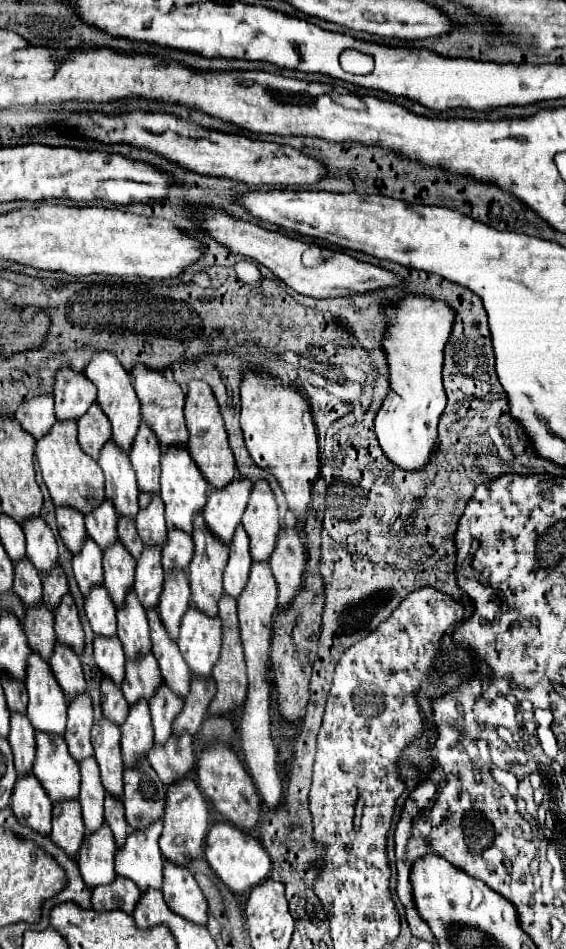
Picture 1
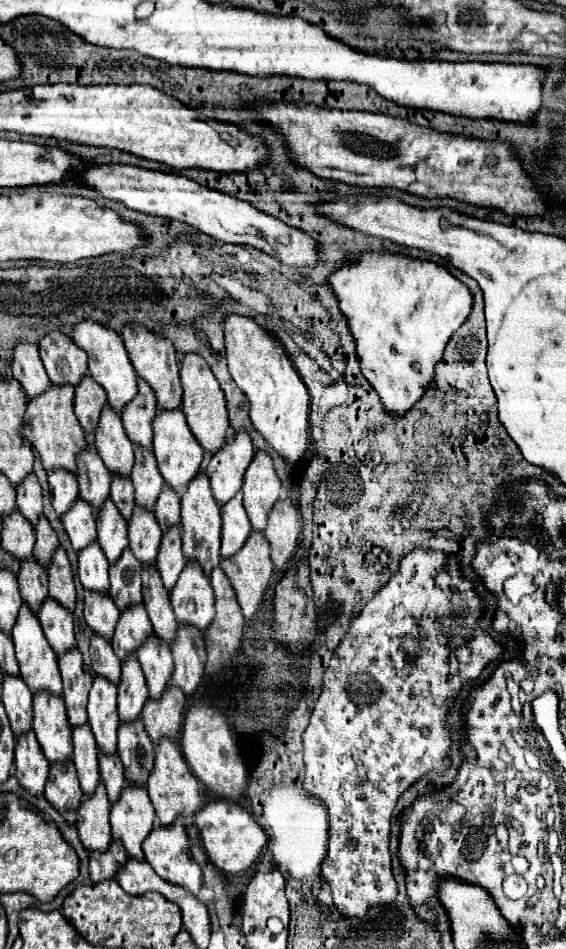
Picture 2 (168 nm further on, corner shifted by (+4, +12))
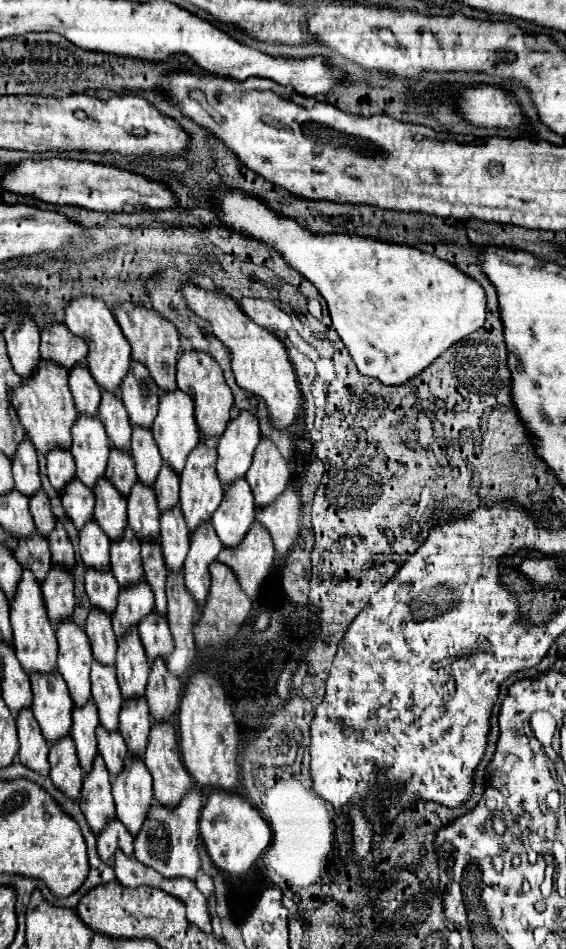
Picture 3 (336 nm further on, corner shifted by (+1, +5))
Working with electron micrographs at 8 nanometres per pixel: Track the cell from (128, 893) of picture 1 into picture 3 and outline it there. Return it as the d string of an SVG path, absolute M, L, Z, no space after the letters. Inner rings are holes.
M112 821L100 835L98 835L98 855L104 863L112 863L112 857L116 851L122 851L124 855L132 855L134 851L134 837L124 829L120 821Z

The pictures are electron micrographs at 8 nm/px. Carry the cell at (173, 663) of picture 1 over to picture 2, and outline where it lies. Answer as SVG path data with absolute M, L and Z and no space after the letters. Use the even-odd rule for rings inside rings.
M153 564L143 566L143 602L149 612L149 620L153 624L155 634L167 644L171 644L175 638L177 620L171 608L169 592L165 590L161 576L157 574L157 568Z

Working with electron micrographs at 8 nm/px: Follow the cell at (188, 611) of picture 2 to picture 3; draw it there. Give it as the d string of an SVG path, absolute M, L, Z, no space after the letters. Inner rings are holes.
M212 523L200 525L196 533L190 537L190 551L184 561L184 585L192 599L202 607L208 597L210 589L210 573L208 565L216 559L216 555L222 551L222 543L216 537L216 531L212 529Z

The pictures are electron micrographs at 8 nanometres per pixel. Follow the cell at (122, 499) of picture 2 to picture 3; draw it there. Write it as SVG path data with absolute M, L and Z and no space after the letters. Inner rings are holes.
M110 449L110 459L108 459L108 469L106 469L106 479L124 495L132 491L132 485L138 481L136 471L134 471L134 461L128 453L120 453L118 449Z

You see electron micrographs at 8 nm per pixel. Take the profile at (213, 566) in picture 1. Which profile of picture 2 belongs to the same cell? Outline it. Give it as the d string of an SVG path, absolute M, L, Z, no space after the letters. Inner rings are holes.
M199 472L181 496L181 528L183 528L183 552L185 558L197 560L205 574L209 576L215 566L219 566L219 546L221 546L221 514L219 504L213 498L209 478Z

